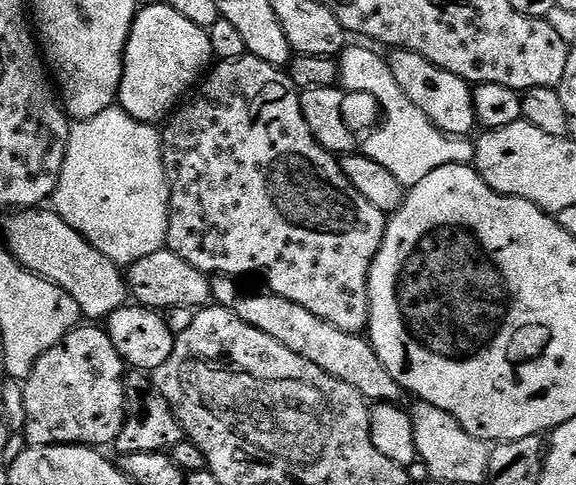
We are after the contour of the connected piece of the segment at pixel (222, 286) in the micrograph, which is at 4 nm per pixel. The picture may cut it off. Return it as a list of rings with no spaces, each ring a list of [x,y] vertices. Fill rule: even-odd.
[[[223,275],[211,278],[211,300],[219,308],[231,309],[242,323],[250,323],[258,331],[270,335],[270,339],[278,339],[282,347],[290,347],[294,355],[302,355],[302,359],[310,359],[322,371],[326,371],[334,379],[354,387],[369,403],[396,403],[402,397],[402,390],[394,379],[390,379],[390,371],[382,367],[378,355],[372,350],[363,336],[347,333],[330,323],[326,319],[318,319],[306,307],[298,307],[298,303],[290,303],[290,299],[277,297],[275,293],[261,291],[261,293],[248,293],[240,297],[240,289],[235,280]]]

